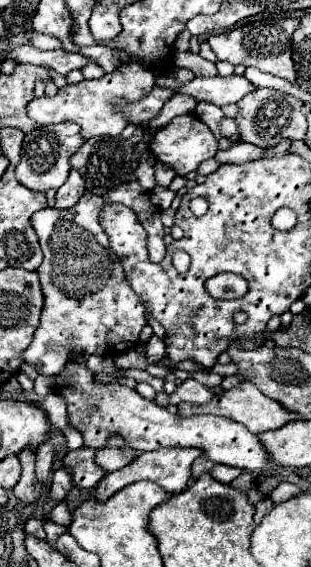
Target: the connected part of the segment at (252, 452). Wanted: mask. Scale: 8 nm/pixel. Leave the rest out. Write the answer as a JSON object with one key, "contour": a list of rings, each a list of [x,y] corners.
{"contour":[[[71,357],[67,365],[57,373],[55,393],[67,401],[69,425],[79,429],[83,433],[85,445],[93,449],[105,447],[105,441],[117,433],[127,441],[131,449],[137,451],[155,451],[161,447],[197,447],[203,451],[203,457],[211,459],[213,463],[249,471],[275,469],[259,437],[247,431],[245,425],[215,415],[173,415],[167,409],[157,407],[153,401],[143,399],[139,393],[135,393],[135,389],[129,389],[127,385],[99,383],[95,379],[95,373],[87,369],[83,357]]]}

